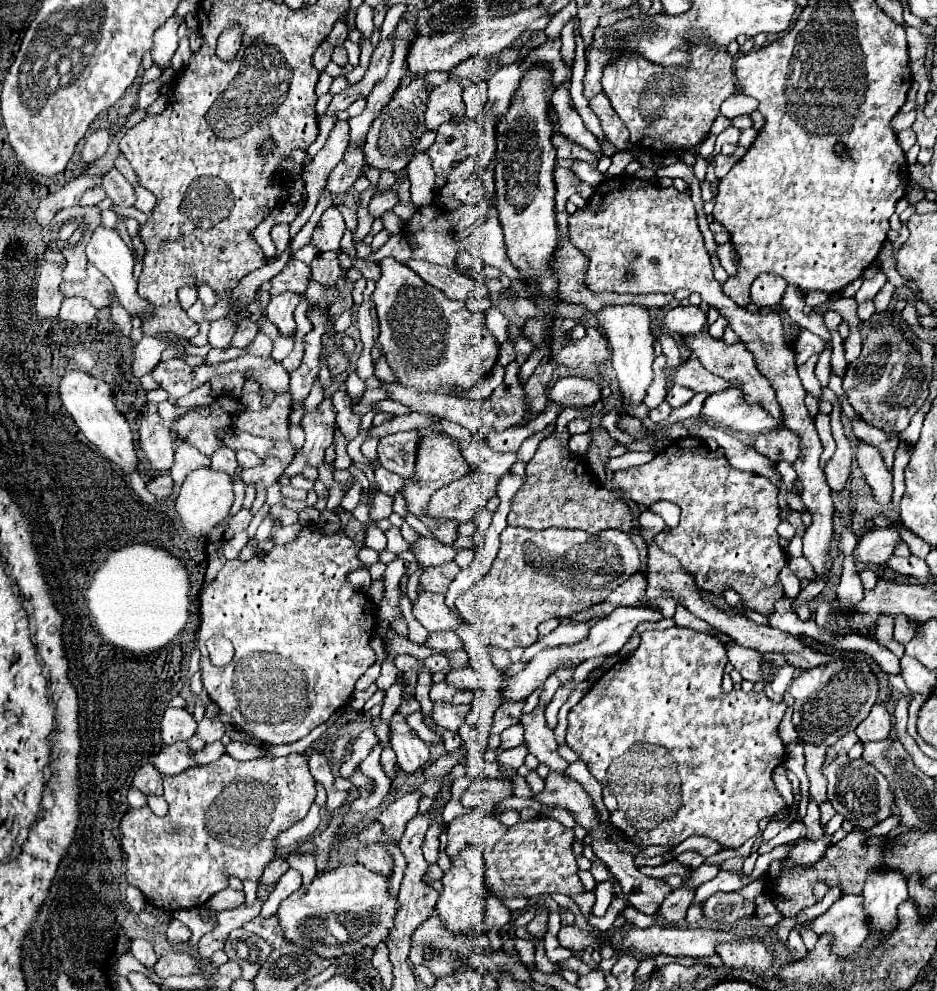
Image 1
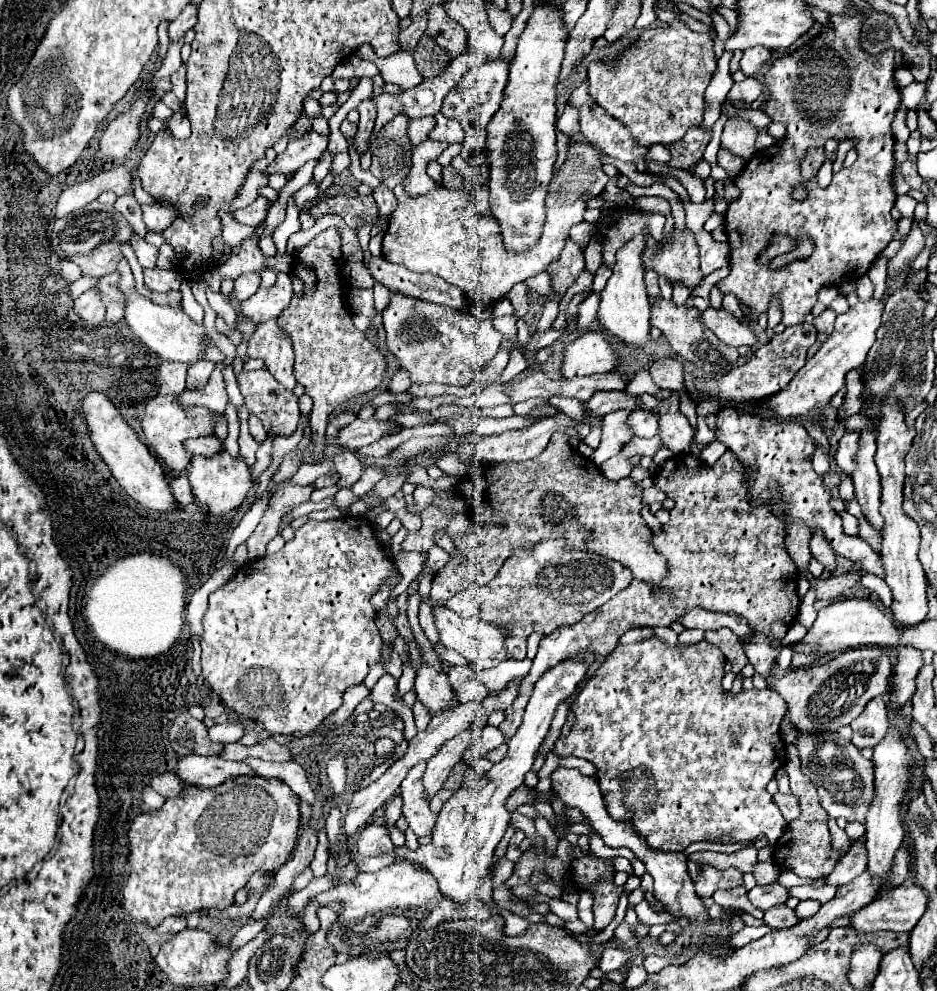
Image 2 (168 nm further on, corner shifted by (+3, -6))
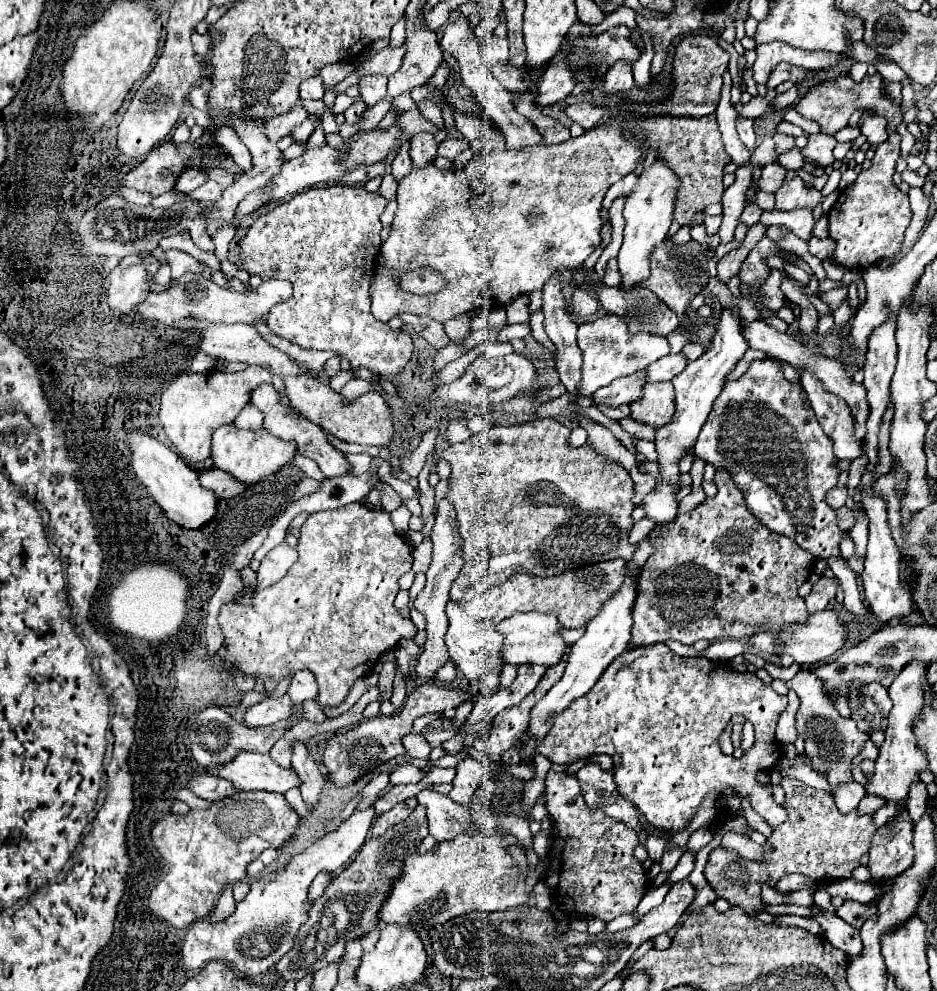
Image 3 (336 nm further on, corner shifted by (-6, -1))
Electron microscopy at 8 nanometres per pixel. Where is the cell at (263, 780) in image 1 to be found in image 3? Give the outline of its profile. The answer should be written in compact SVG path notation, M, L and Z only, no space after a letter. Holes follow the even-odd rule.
M242 789L230 797L212 801L206 809L190 809L184 815L164 815L152 827L152 843L168 863L168 871L150 891L150 911L176 929L192 925L204 917L204 913L212 913L226 885L246 877L250 861L258 859L268 847L282 849L298 825L300 815L284 795ZM166 877L168 887L158 887Z

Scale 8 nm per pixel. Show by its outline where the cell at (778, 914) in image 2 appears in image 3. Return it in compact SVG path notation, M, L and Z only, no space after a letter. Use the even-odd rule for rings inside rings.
M812 905L812 915L810 919L816 921L822 927L822 935L838 949L844 949L850 957L856 957L856 953L860 953L862 949L862 941L860 941L860 931L854 929L852 925L848 925L846 921L842 921L836 913L830 911L822 911L818 905Z

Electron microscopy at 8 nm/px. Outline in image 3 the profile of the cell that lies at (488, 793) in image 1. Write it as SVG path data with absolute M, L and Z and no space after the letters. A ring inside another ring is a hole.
M548 771L544 801L554 819L552 867L546 877L548 887L558 903L566 905L568 913L592 915L602 921L612 921L618 915L634 913L646 891L646 871L634 857L638 845L636 831L620 821L612 821L604 813L586 807L578 781L568 773Z

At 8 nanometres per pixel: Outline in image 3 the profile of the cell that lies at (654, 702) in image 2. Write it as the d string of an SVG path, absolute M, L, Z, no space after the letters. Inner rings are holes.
M652 643L652 645L644 645L644 647L636 647L636 649L624 651L620 657L616 657L616 661L612 661L612 665L602 673L600 681L596 683L596 689L590 689L584 697L578 697L576 701L572 701L572 705L568 705L568 709L566 709L564 713L560 713L560 717L556 717L556 721L552 723L552 729L550 729L548 737L540 743L540 753L546 755L546 757L550 757L552 763L562 763L562 765L576 763L578 759L588 757L588 755L596 755L596 753L606 753L606 755L610 755L612 761L614 761L614 783L616 783L620 795L622 795L624 799L632 801L652 827L664 829L664 831L670 833L670 835L682 833L682 831L686 831L686 829L690 827L692 817L698 813L698 807L700 807L700 803L704 801L704 797L706 797L708 793L718 791L718 793L722 795L722 793L728 791L728 789L732 789L732 791L740 797L740 801L742 801L742 799L748 799L750 805L752 805L752 809L754 809L772 829L776 829L778 825L782 825L782 823L788 819L788 813L786 813L786 809L784 809L782 805L778 805L778 803L774 801L774 797L772 797L772 787L770 787L770 785L762 785L762 783L758 781L758 773L764 771L764 769L770 769L774 763L782 761L782 757L784 757L784 755L782 755L782 753L784 753L782 745L776 745L774 729L776 729L776 723L778 723L778 719L780 719L780 713L784 713L786 707L788 707L788 697L786 697L786 695L778 695L770 685L762 683L754 673L738 673L738 671L730 669L728 665L718 663L718 661L712 661L712 659L706 659L706 657L680 657L680 655L672 653L672 651L668 649L668 645L664 645L664 643ZM738 713L744 715L746 721L750 721L750 723L754 725L754 731L756 731L756 743L754 743L748 751L744 751L744 755L742 755L740 759L736 759L736 757L732 757L732 755L726 755L726 753L722 753L722 749L720 749L720 735L722 735L722 731L726 729L728 721L730 721L734 715L738 715Z

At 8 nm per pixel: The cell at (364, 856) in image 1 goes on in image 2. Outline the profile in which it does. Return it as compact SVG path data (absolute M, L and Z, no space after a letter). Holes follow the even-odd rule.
M369 824L363 828L363 832L359 834L359 842L357 842L357 850L359 854L387 854L391 852L395 846L389 838L389 832L385 826L377 826L377 824Z

